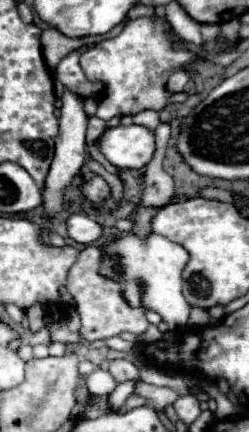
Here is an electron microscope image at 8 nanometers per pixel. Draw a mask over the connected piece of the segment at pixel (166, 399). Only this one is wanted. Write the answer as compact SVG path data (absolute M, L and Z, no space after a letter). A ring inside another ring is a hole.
M138 380L138 382L136 382L134 394L146 398L146 400L148 400L148 406L152 406L156 412L166 410L166 406L172 404L172 402L176 402L176 398L178 398L178 394L176 394L172 388L152 386L152 384L146 384L144 380Z

